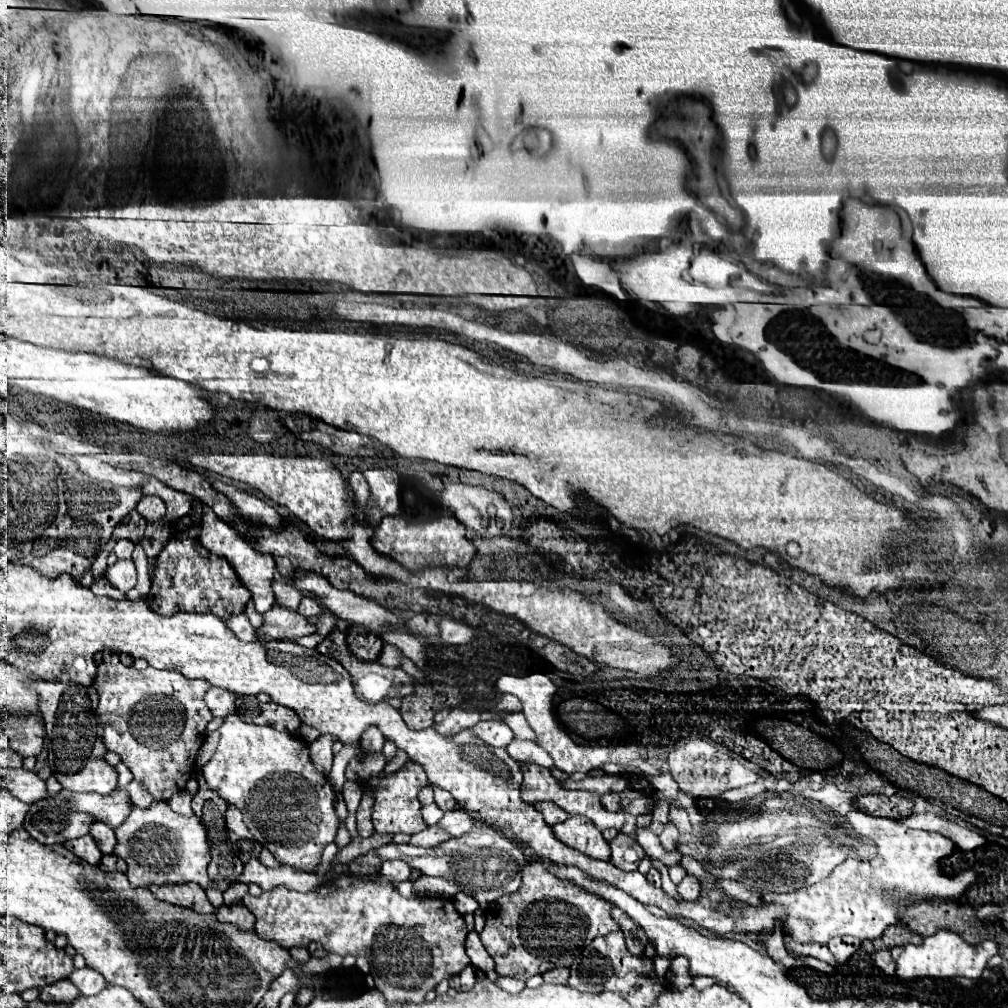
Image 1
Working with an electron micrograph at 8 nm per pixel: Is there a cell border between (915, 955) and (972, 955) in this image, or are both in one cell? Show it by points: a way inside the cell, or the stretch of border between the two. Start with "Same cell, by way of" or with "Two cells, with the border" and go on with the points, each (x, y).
Same cell, by way of (923, 954)

